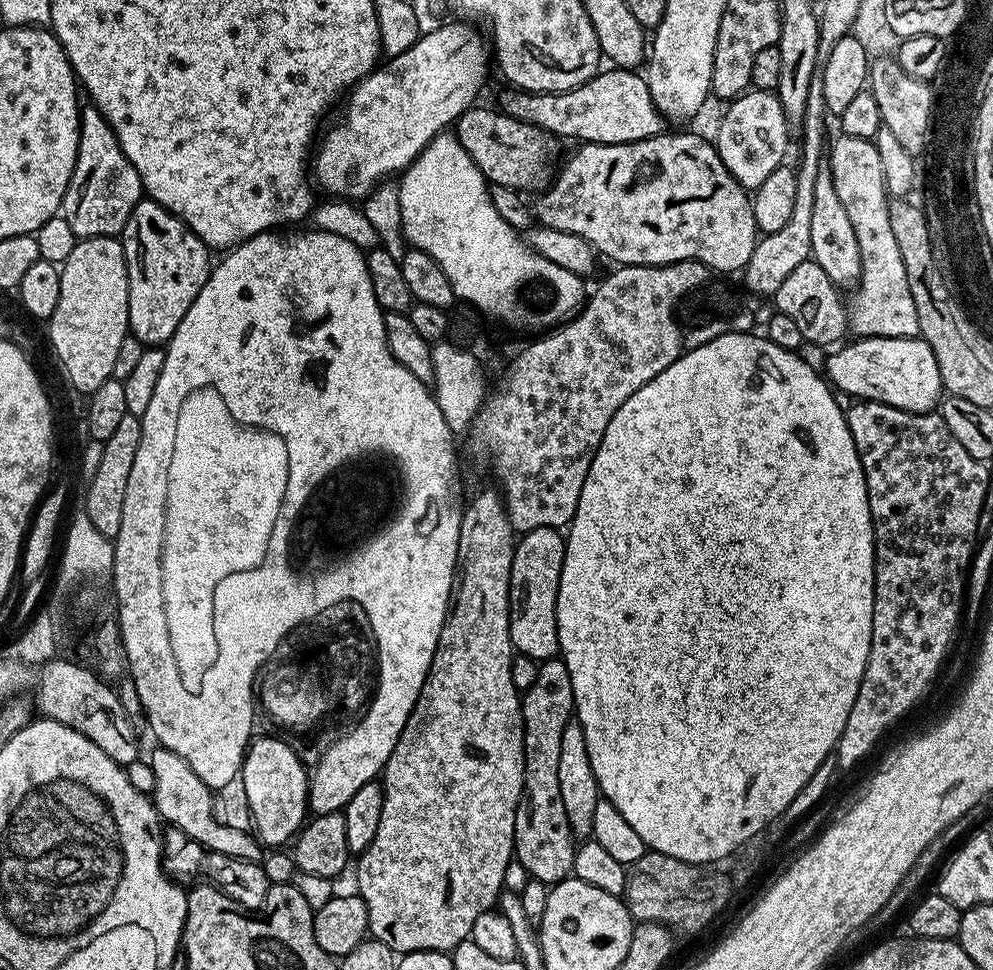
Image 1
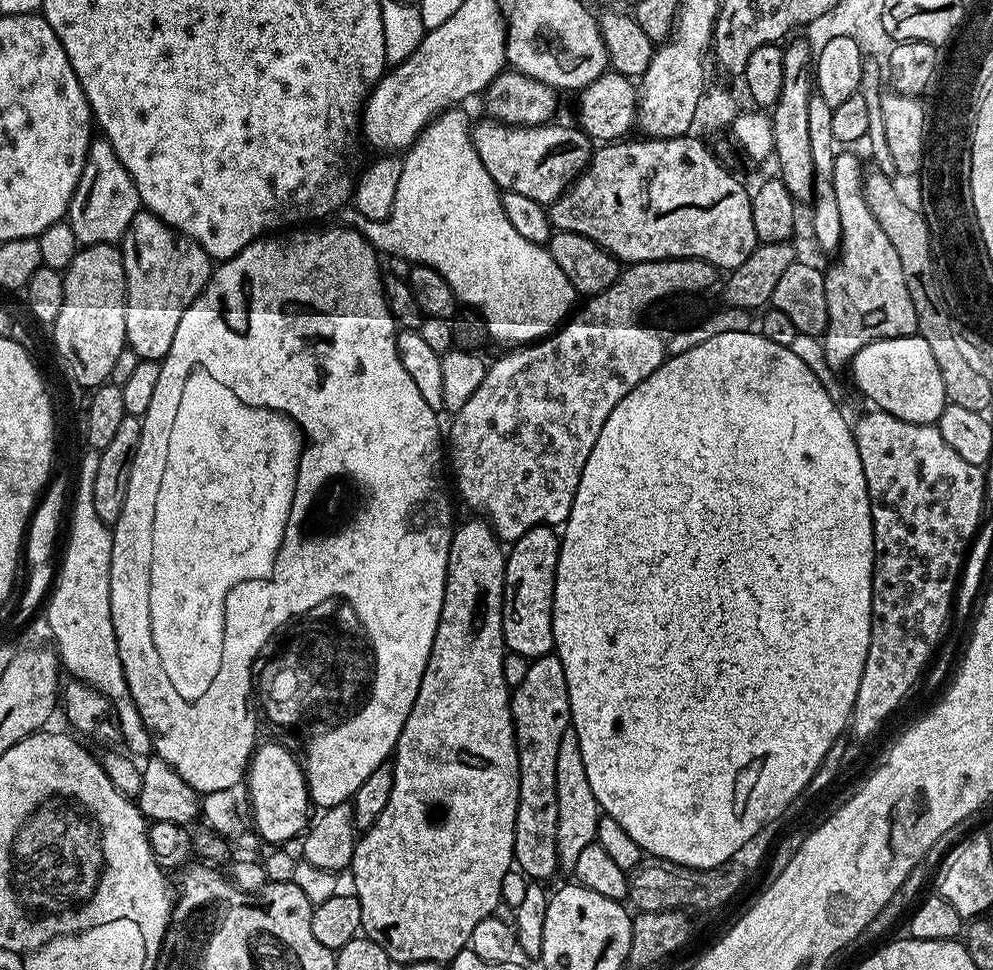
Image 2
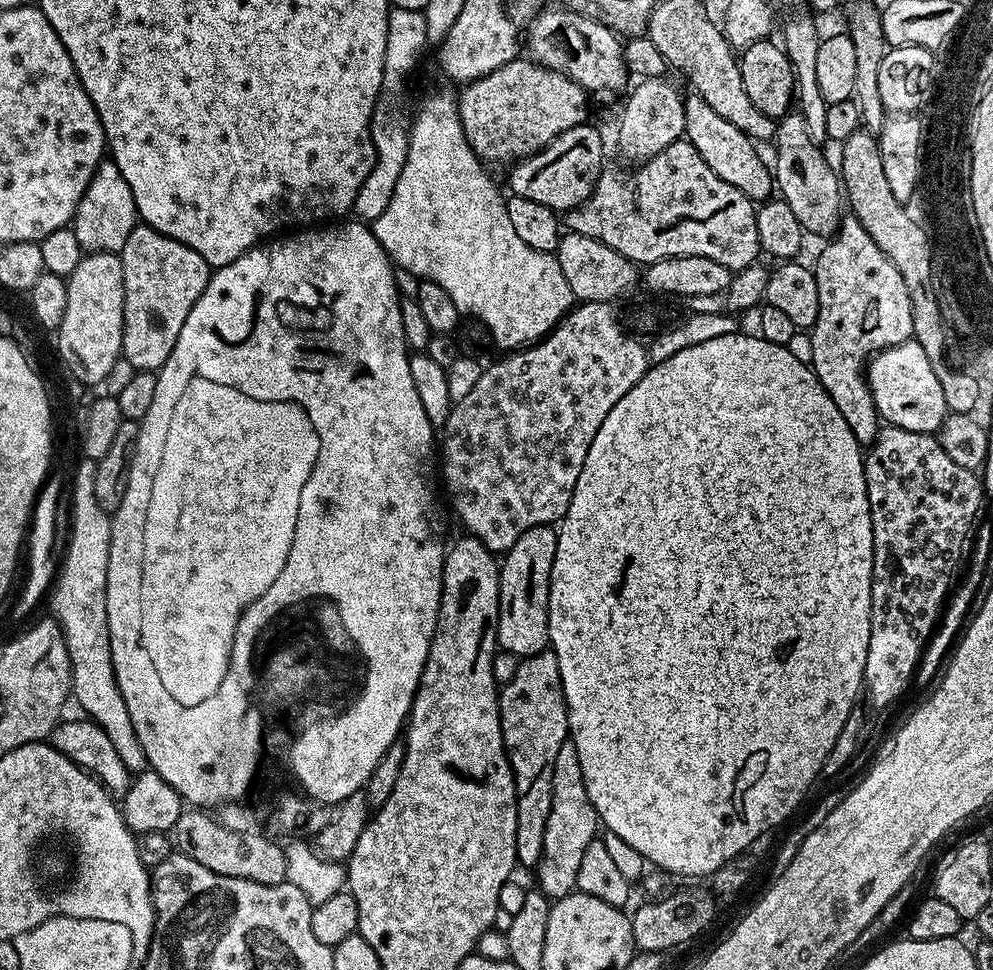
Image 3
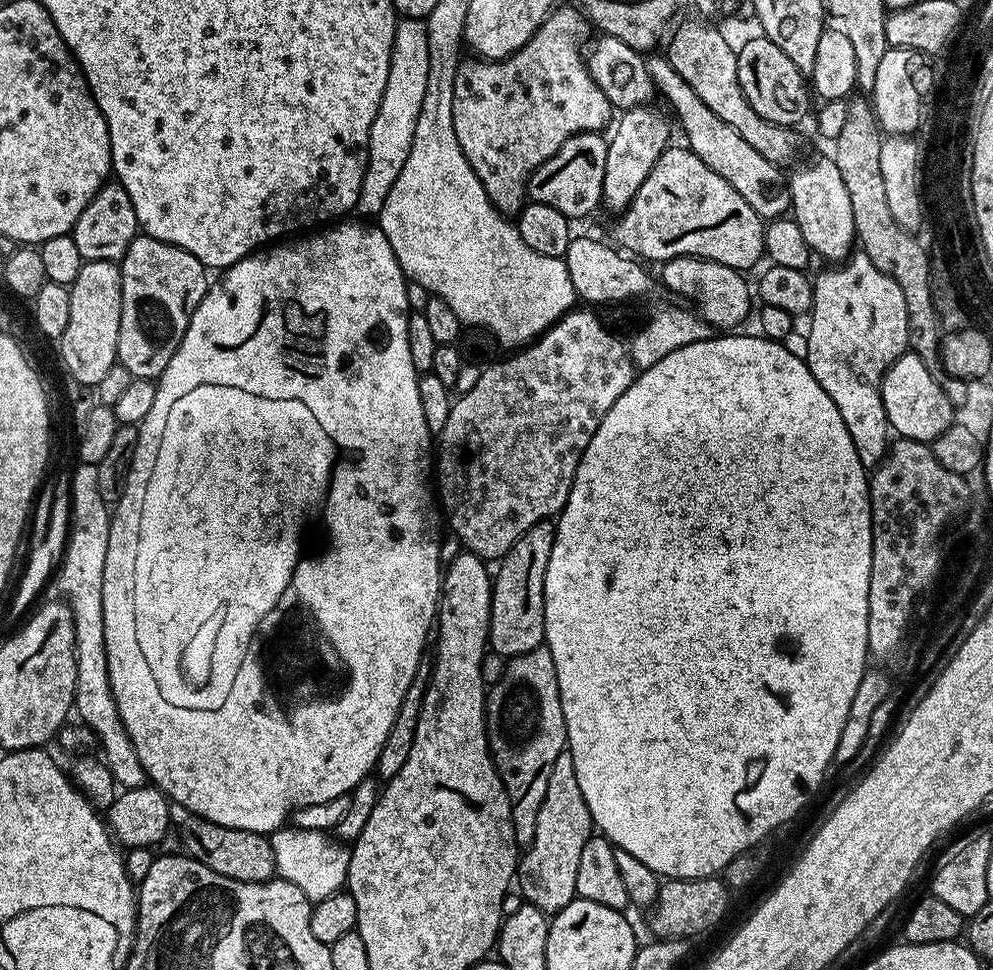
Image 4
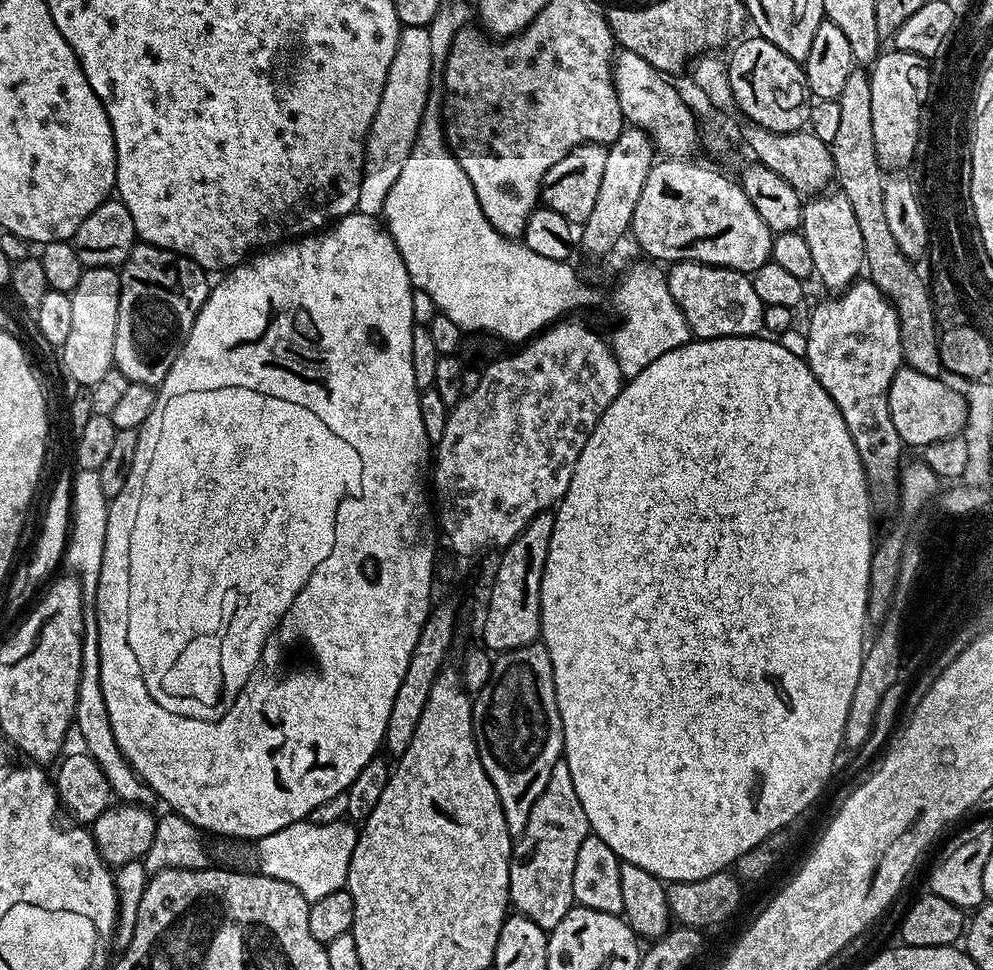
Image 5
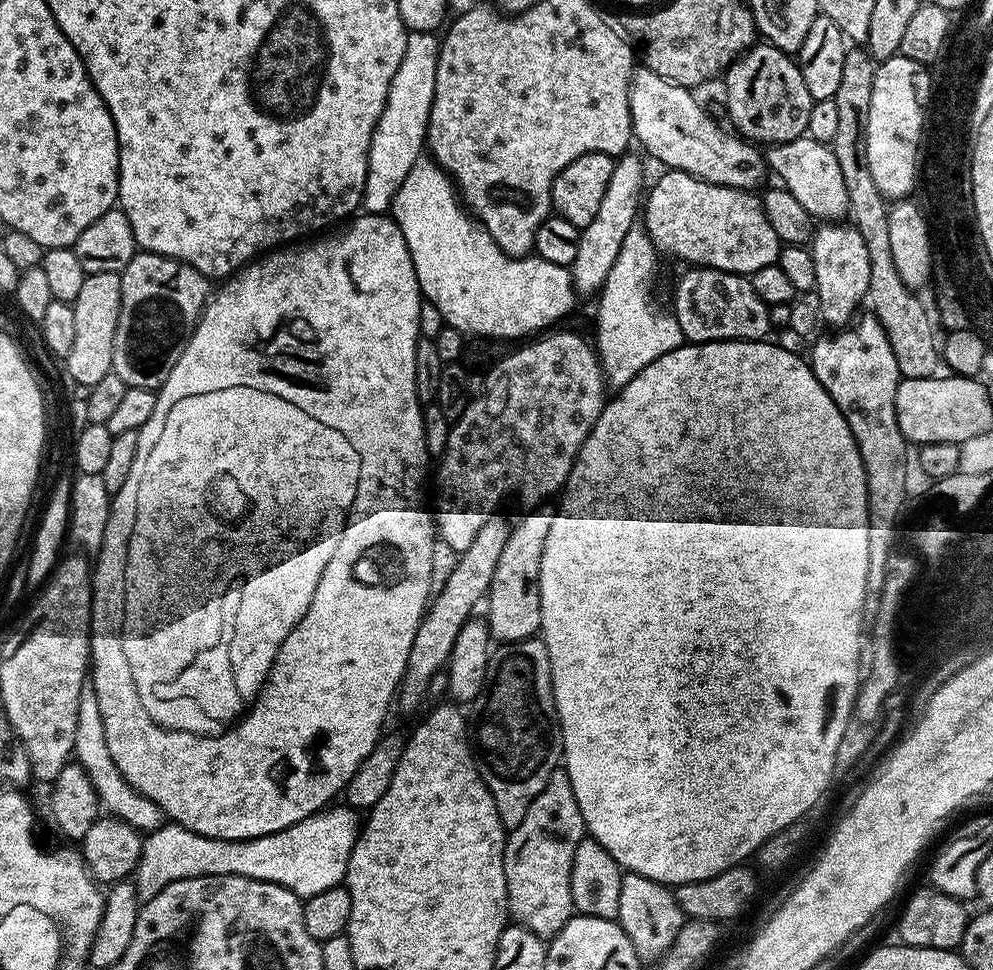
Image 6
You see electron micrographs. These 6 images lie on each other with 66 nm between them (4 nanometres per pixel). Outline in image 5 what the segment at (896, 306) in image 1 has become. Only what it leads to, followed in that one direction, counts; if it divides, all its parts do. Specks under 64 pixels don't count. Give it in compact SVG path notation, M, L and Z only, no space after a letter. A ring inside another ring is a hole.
M860 278L843 289L833 300L824 300L812 312L808 320L808 341L802 349L808 361L808 368L818 378L818 382L830 394L838 406L843 421L850 430L863 472L867 476L869 499L877 507L893 505L899 496L900 469L904 457L904 443L890 417L888 391L894 374L902 367L902 340L900 338L900 319L896 307L885 296L884 291L871 279Z

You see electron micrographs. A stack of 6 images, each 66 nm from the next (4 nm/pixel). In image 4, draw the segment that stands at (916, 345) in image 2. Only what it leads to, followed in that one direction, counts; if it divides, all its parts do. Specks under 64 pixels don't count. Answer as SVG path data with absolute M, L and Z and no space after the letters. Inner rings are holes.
M911 350L899 356L886 369L880 389L888 424L897 437L931 442L954 423L954 405L950 398L946 398L942 386L930 378L930 370L926 370L922 358L918 358Z

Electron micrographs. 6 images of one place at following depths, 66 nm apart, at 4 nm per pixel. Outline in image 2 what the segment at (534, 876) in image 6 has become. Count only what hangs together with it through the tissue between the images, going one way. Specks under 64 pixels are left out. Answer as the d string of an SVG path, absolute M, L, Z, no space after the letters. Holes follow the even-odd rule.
M569 731L562 734L562 742L558 745L558 763L554 766L556 789L558 790L558 862L563 871L575 873L576 863L586 846L596 843L596 831L601 818L601 810L594 798L594 790L590 790L590 781L586 778L586 766L582 763L582 746L578 746L578 734Z

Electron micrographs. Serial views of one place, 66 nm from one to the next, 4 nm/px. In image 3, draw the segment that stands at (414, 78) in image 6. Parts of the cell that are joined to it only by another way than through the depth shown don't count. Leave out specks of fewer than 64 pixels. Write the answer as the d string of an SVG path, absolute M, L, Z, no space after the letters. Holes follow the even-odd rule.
M392 8L388 13L386 26L386 58L380 98L376 101L376 109L372 115L372 141L376 151L376 161L366 174L366 182L358 190L358 198L354 209L355 215L361 221L376 220L386 206L390 206L390 198L394 194L394 186L398 186L398 177L402 175L402 166L406 166L408 153L408 133L410 131L409 113L404 113L404 95L408 92L408 83L424 56L424 47L429 47L430 41L426 34L426 18L418 10L402 10Z

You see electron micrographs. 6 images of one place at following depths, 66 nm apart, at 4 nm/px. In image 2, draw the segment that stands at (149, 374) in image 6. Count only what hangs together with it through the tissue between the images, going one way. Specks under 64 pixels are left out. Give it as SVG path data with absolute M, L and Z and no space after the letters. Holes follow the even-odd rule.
M147 210L136 213L128 233L122 241L122 267L128 283L126 298L126 344L138 354L141 360L163 360L170 350L170 342L174 342L174 330L178 330L178 322L182 322L182 314L200 296L200 291L207 286L214 271L212 257L202 250L187 236L181 236L166 222Z

